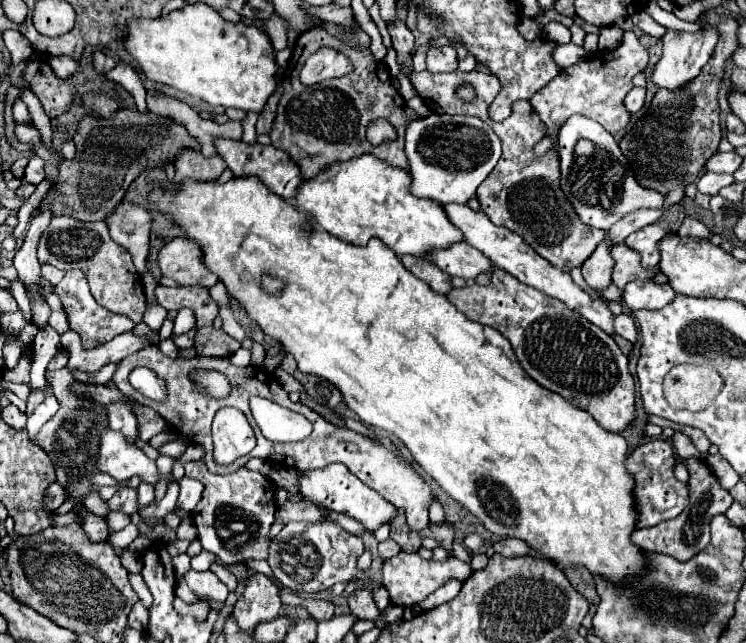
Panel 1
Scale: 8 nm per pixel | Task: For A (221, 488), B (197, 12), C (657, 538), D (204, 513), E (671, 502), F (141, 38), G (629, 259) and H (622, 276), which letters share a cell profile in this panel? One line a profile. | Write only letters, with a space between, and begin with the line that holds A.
A D
B F
C
E
G H

